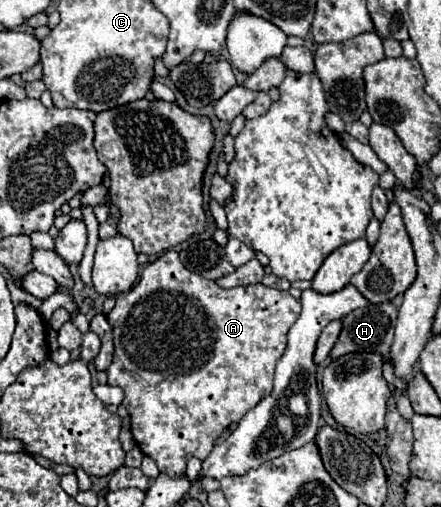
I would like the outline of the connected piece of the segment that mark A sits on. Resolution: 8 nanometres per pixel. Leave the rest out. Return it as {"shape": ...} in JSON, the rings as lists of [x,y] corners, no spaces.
{"shape":[[[167,250],[163,252],[155,262],[147,264],[147,268],[143,270],[139,282],[125,294],[117,296],[117,304],[115,308],[107,314],[107,320],[113,328],[113,342],[115,342],[115,356],[111,366],[107,368],[107,376],[109,376],[109,384],[111,386],[119,386],[125,392],[125,408],[129,410],[131,416],[131,434],[137,442],[137,446],[141,448],[141,452],[149,458],[155,460],[155,464],[159,466],[159,470],[163,474],[167,474],[169,478],[179,478],[185,474],[185,464],[189,458],[199,458],[205,460],[215,444],[215,440],[231,426],[237,424],[243,414],[247,410],[251,410],[261,398],[269,396],[273,390],[273,372],[275,372],[275,364],[281,358],[285,346],[287,346],[287,332],[291,328],[291,324],[299,318],[301,312],[301,302],[295,300],[289,292],[281,292],[263,284],[253,284],[253,286],[237,286],[231,290],[219,288],[213,280],[201,278],[199,274],[189,272],[181,260],[179,254],[175,250]]]}

